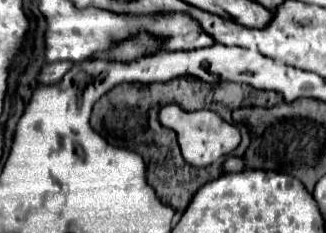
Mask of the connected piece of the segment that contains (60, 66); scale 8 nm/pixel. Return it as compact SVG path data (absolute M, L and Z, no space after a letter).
M62 61L62 63L48 63L48 65L44 65L44 67L40 69L40 73L36 75L36 83L38 83L38 85L58 83L58 81L64 77L64 73L66 73L72 65L74 65L74 63L70 63L70 61Z

